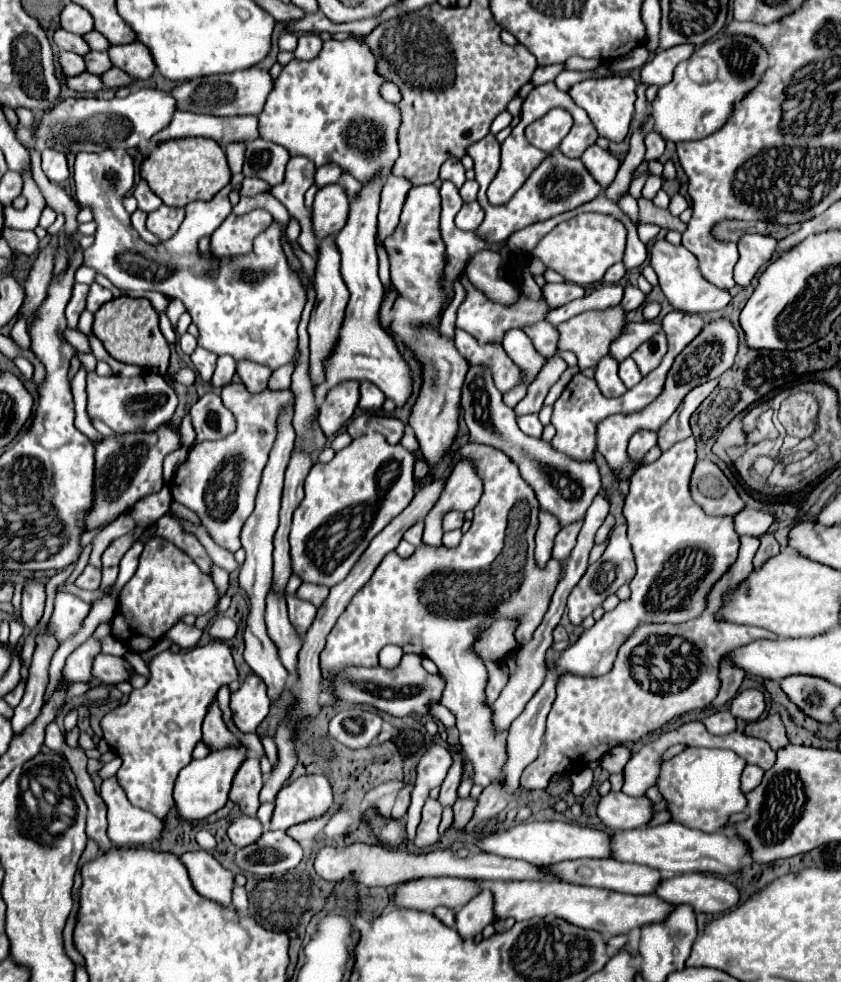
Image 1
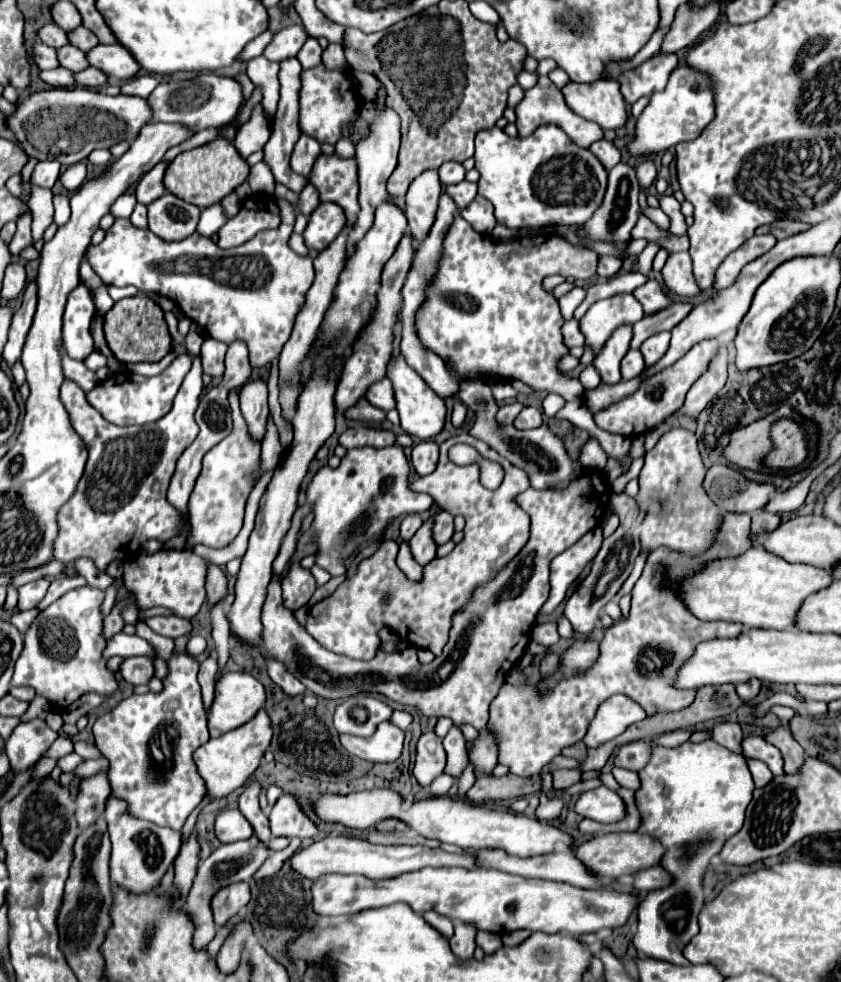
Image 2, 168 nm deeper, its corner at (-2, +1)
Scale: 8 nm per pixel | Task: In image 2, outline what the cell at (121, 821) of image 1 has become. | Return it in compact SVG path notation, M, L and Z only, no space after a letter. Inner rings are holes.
M114 795L108 797L104 807L104 819L108 821L108 833L112 841L112 857L110 857L110 877L120 887L132 891L132 893L144 893L160 883L164 873L168 871L170 863L176 859L180 851L180 831L158 827L150 821L134 819L134 815L128 813L124 799L114 799Z

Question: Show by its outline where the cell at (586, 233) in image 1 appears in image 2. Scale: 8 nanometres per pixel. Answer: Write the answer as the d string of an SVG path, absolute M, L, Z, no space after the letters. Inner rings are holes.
M456 215L446 239L436 283L428 289L428 301L416 315L416 329L424 347L438 353L442 359L450 359L462 379L500 375L502 379L520 379L522 383L558 393L566 401L574 401L582 395L582 383L560 375L556 361L568 353L562 343L560 327L564 317L557 299L544 290L542 279L546 275L572 275L578 279L590 279L598 269L598 253L578 249L560 235L536 235L512 239L510 243L498 243L488 235L474 231L460 215Z

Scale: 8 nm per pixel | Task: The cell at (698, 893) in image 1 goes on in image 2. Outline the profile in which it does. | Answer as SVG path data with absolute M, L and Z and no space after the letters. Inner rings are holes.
M650 867L646 871L638 871L634 875L634 887L640 891L640 893L650 893L654 889L664 889L664 887L670 887L672 883L672 875L664 869L664 867Z

